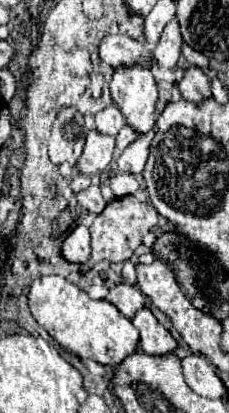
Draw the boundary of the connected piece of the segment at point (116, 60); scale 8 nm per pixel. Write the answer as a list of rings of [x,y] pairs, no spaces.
[[[108,34],[100,42],[100,58],[108,66],[118,69],[124,66],[152,66],[152,58],[148,54],[146,44],[124,36],[124,34]]]

